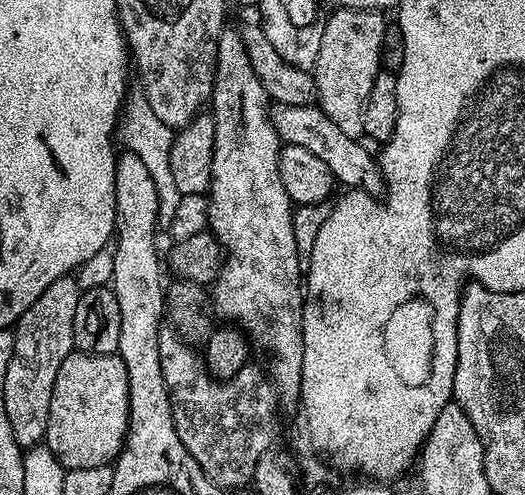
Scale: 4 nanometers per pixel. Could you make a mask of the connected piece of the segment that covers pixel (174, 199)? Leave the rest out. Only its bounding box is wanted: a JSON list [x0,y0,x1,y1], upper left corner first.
[120,82,183,229]

